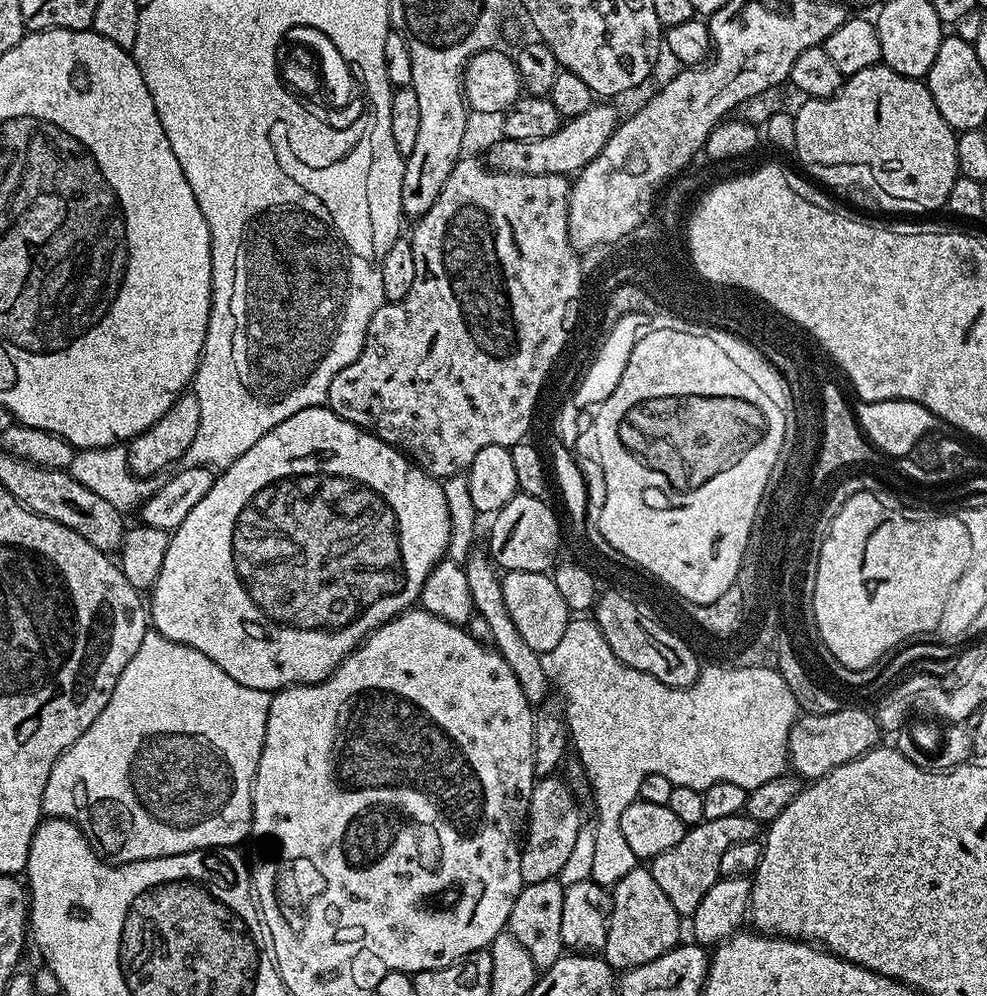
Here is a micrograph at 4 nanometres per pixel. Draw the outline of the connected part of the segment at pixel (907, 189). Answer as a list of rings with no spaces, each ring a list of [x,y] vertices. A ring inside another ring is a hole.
[[[875,64],[866,70],[858,70],[858,74],[847,77],[841,83],[840,89],[832,96],[817,96],[808,98],[803,101],[805,104],[794,112],[794,151],[796,156],[804,164],[815,166],[825,164],[826,166],[838,166],[839,164],[868,164],[871,168],[892,172],[891,190],[894,194],[898,194],[898,198],[910,198],[918,201],[919,207],[923,208],[940,208],[948,204],[948,199],[953,190],[958,187],[958,154],[956,153],[956,137],[957,133],[946,122],[946,118],[942,118],[942,114],[938,114],[938,106],[934,106],[934,98],[930,94],[927,83],[924,80],[915,80],[909,76],[898,74],[894,70],[890,70],[883,64]]]

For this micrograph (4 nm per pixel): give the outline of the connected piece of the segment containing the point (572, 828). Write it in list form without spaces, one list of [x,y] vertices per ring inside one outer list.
[[[553,774],[537,779],[532,786],[526,831],[522,836],[520,850],[520,865],[525,884],[557,879],[582,827],[576,796],[572,793],[571,786],[558,777],[559,775]]]

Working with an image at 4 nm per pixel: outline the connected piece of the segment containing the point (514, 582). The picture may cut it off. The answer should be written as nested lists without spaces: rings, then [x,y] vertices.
[[[514,570],[504,572],[500,576],[502,599],[506,601],[506,610],[510,610],[510,618],[518,634],[522,634],[526,646],[541,654],[554,650],[570,619],[569,608],[558,594],[553,577],[548,572],[531,572],[530,570]]]

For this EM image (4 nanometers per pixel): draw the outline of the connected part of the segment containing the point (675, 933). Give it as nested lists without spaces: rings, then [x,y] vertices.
[[[637,866],[618,883],[611,885],[612,913],[608,916],[608,933],[602,949],[602,959],[613,970],[637,968],[646,962],[654,962],[662,954],[681,943],[682,917],[674,910],[670,898],[662,894],[658,882],[654,882],[647,867]]]

